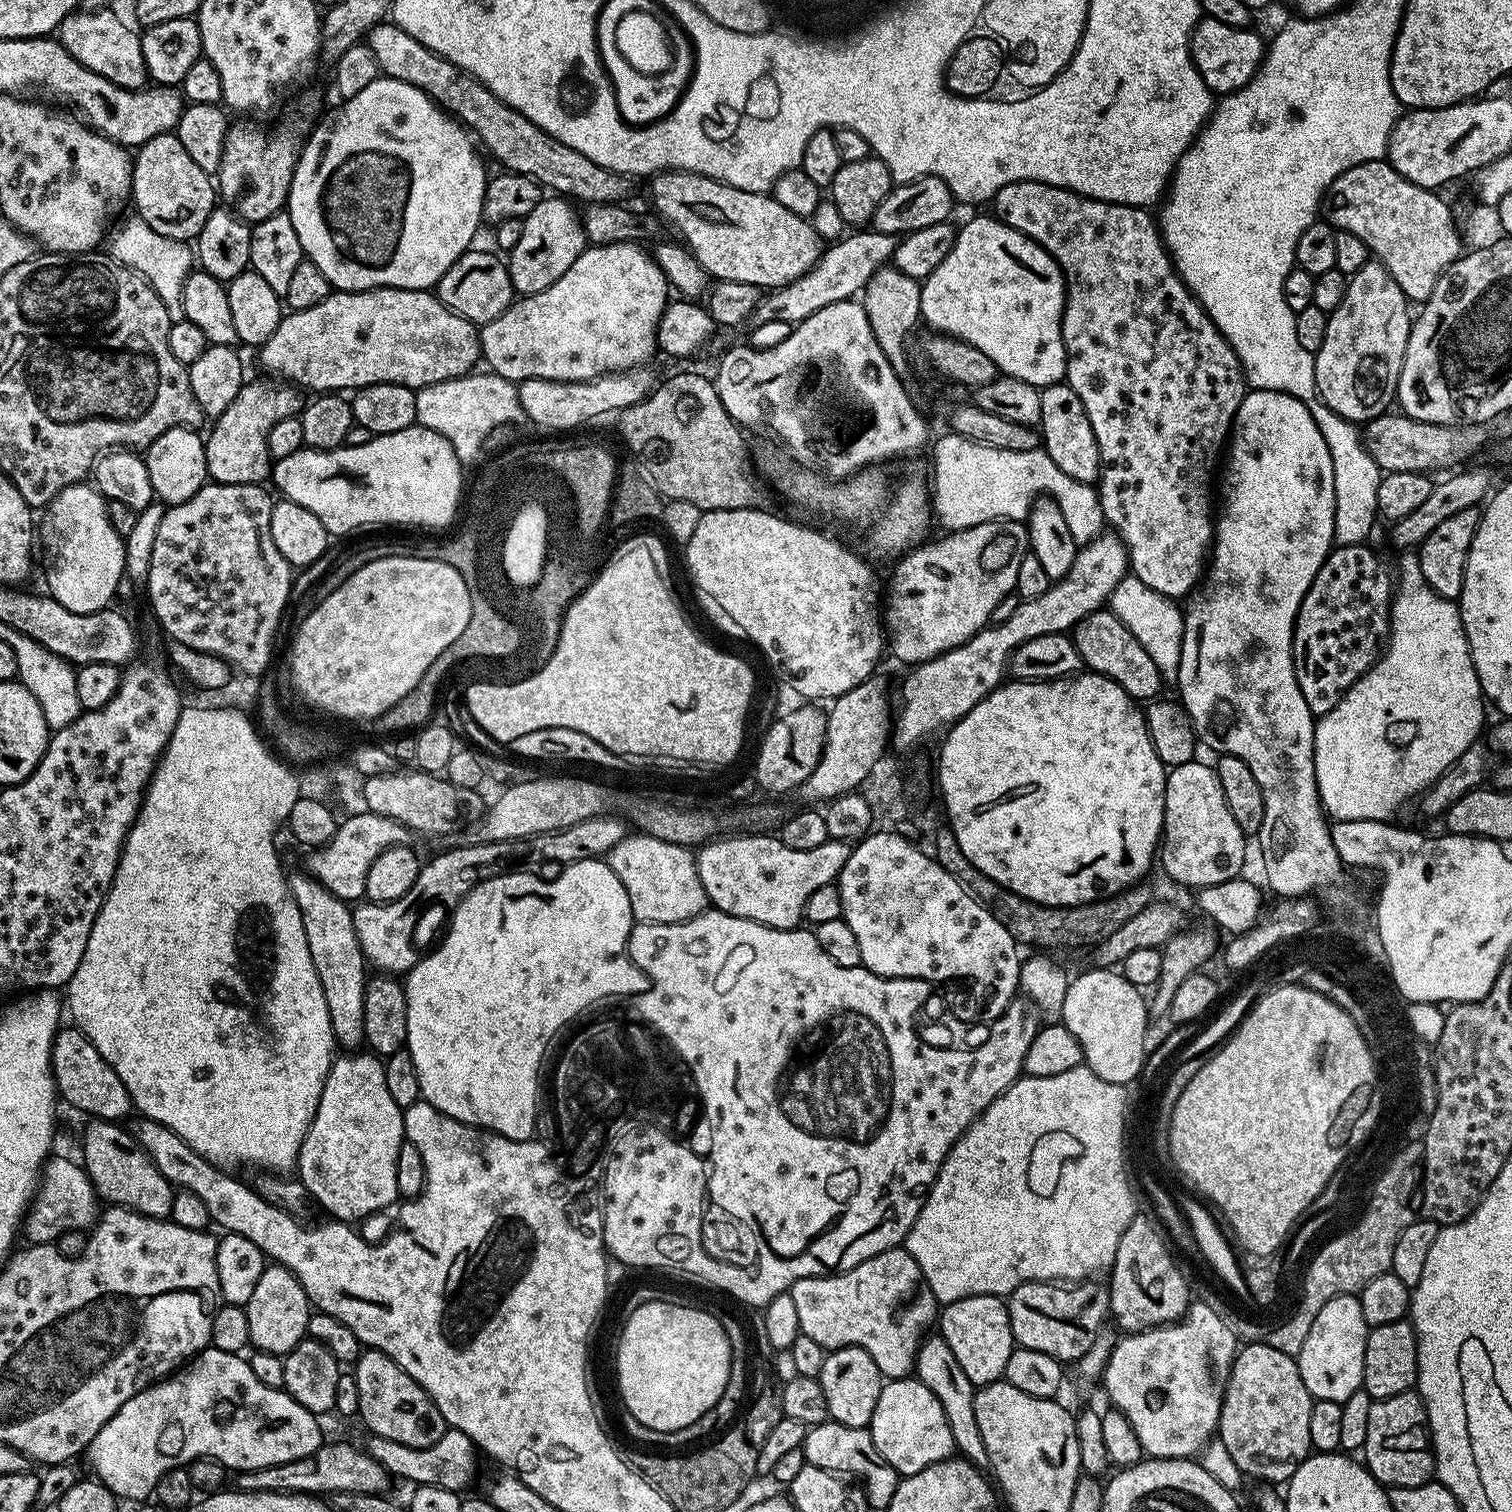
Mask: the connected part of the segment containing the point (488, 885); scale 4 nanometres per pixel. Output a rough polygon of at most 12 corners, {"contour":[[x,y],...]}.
{"contour":[[603,859],[509,870],[403,981],[420,1095],[533,1139],[548,1043],[640,995]]}

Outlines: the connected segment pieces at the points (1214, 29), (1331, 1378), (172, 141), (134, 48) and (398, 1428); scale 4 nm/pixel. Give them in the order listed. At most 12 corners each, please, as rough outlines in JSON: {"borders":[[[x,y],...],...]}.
{"borders":[[[1209,16],[1192,61],[1213,94],[1237,92],[1264,61],[1251,27]],[[1359,1295],[1330,1298],[1296,1357],[1313,1400],[1364,1383]],[[172,132],[132,158],[135,215],[195,241],[218,204],[213,177]],[[77,10],[62,47],[123,88],[149,83],[140,36],[115,11]],[[376,1348],[355,1360],[372,1436],[430,1447],[449,1426],[432,1395]]]}

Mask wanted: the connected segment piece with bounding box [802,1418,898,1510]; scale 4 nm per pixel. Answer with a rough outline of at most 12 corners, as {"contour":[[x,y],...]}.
{"contour":[[813,1424],[804,1463],[864,1476],[869,1509],[887,1510],[898,1474],[867,1427]]}

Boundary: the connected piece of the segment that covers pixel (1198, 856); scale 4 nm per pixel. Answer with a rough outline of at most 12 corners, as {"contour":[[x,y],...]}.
{"contour":[[1199,759],[1164,781],[1158,864],[1192,890],[1235,880],[1244,831]]}

